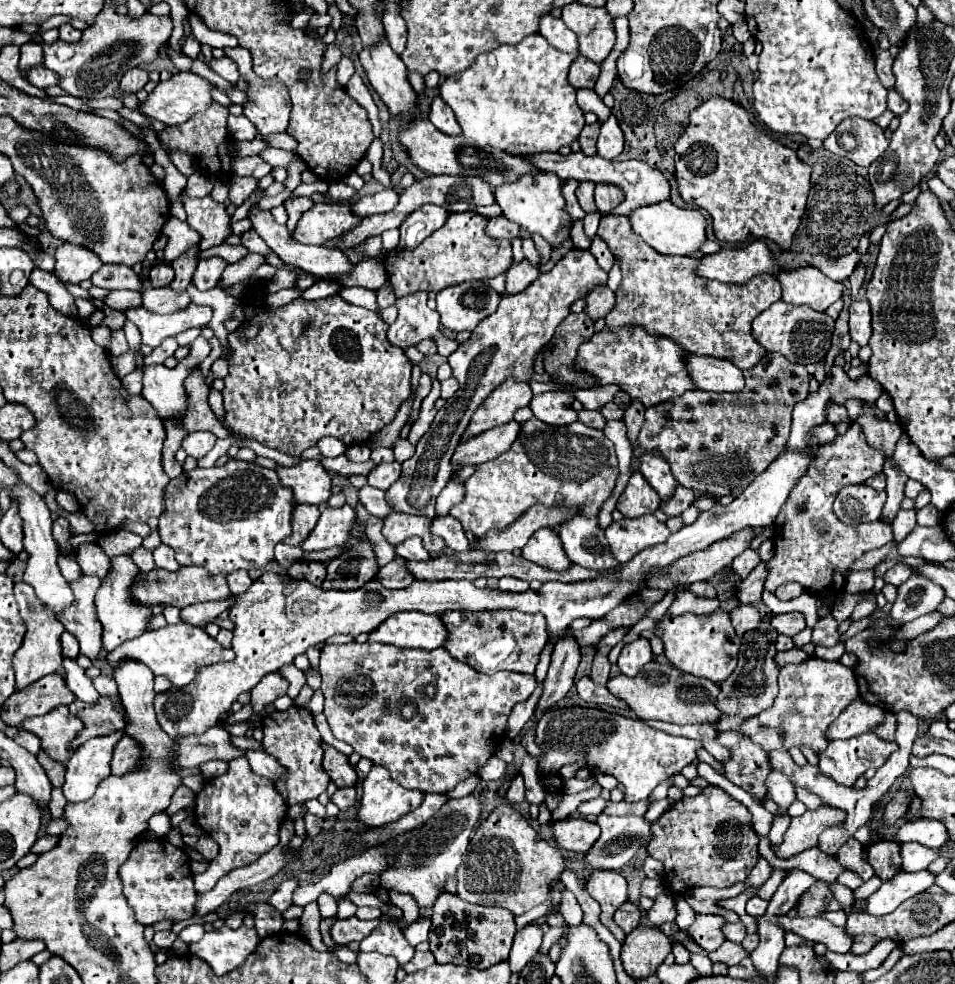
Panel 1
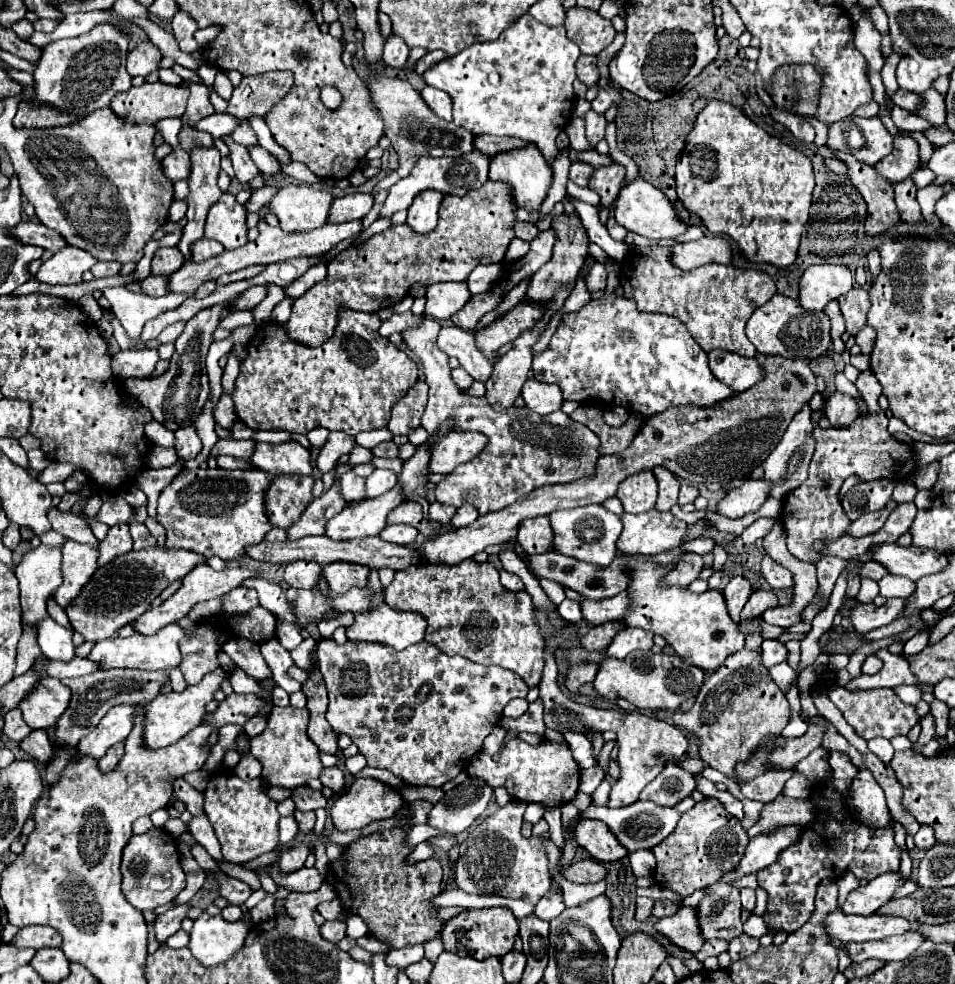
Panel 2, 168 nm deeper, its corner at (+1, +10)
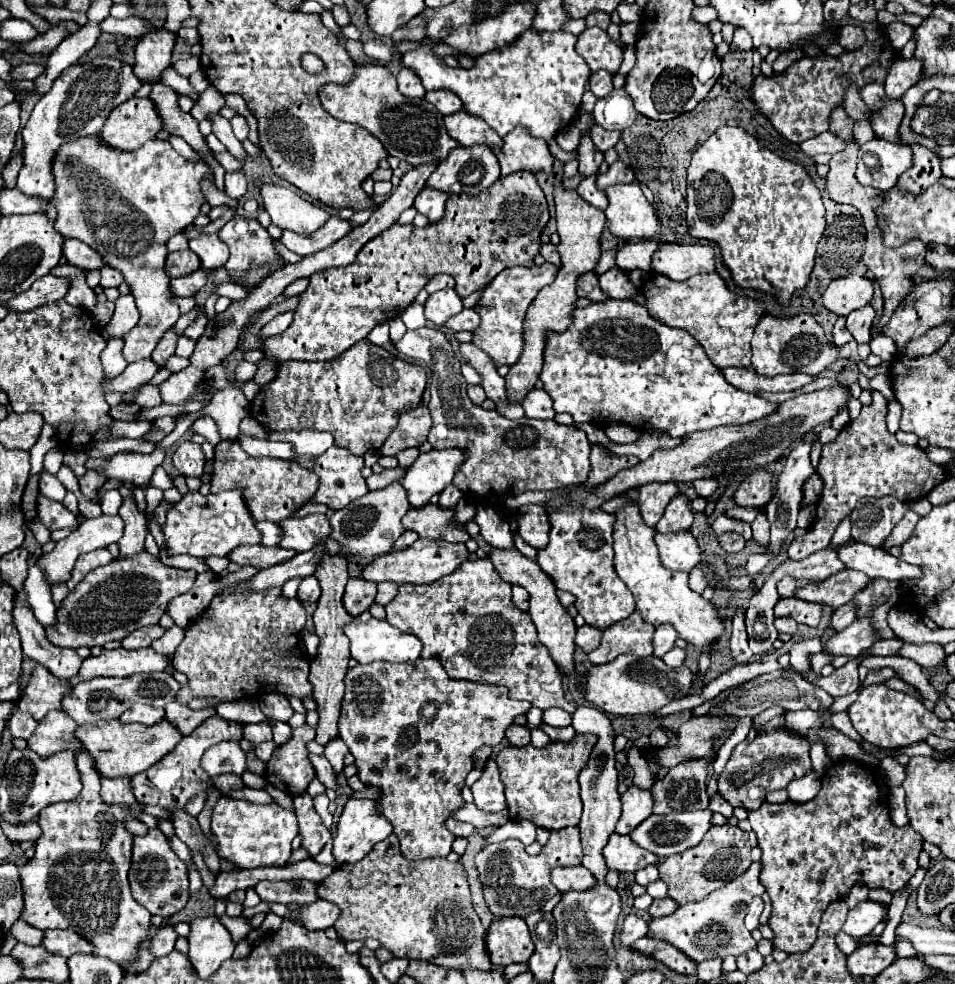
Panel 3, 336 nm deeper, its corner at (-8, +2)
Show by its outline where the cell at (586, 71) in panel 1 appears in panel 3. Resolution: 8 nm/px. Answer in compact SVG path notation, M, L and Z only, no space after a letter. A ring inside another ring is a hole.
M597 71L597 73L591 73L589 77L589 91L593 95L597 95L599 99L601 97L607 97L611 91L613 91L613 83L611 83L611 73L609 71Z

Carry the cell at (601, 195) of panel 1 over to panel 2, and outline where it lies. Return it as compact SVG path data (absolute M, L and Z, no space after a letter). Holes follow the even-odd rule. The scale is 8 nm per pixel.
M616 163L598 167L598 169L594 169L594 173L588 181L588 187L600 195L600 203L604 207L610 207L612 201L616 199L616 193L620 191L620 187L624 183L624 175L626 175L626 169Z

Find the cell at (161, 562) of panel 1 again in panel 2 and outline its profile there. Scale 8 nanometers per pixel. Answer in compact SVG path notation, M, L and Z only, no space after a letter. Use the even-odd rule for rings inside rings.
M146 517L144 525L146 525L146 527L148 527L148 531L158 539L158 545L160 545L160 547L164 547L164 527L162 527L156 519L152 519L152 517Z

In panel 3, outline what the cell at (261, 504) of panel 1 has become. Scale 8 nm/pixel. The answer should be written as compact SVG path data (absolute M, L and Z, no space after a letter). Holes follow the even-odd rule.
M241 489L223 491L219 495L201 495L199 491L189 491L183 499L169 507L167 521L163 527L169 555L181 555L181 551L191 551L193 557L227 557L233 549L241 545L261 545L261 533L255 527L255 519L241 497Z

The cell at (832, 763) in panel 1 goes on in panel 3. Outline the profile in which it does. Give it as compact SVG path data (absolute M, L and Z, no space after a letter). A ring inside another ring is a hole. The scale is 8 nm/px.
M845 761L841 763L841 767L839 763L835 763L827 771L827 781L823 781L819 795L813 801L801 805L803 813L799 813L799 805L793 801L781 805L763 803L757 811L749 811L749 821L753 831L757 833L758 846L762 850L761 883L773 903L769 927L773 931L775 949L785 953L807 951L815 943L817 927L829 903L847 895L855 883L881 887L893 893L905 887L907 881L913 877L919 867L917 857L923 839L909 825L895 827L889 819L887 801L881 799L881 787L875 785L873 773L859 767L857 763Z

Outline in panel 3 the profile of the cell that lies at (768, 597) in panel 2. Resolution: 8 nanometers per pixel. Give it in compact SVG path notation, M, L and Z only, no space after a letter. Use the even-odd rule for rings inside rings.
M797 597L791 599L779 599L775 605L775 617L791 617L797 623L805 623L809 627L817 627L821 619L821 605L801 601Z

